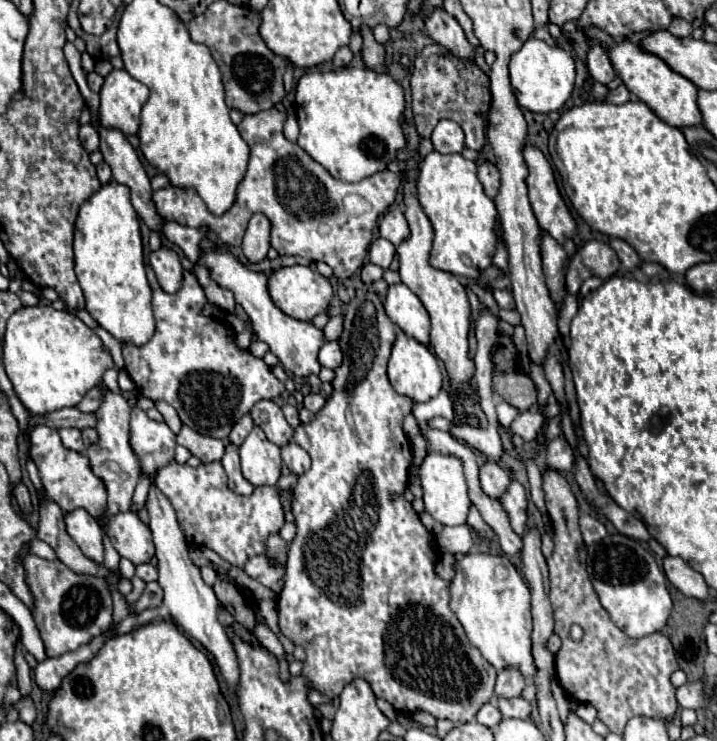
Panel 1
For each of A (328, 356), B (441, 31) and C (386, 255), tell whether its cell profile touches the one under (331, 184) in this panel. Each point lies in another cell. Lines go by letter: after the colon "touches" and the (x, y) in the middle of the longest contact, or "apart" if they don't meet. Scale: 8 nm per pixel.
A: apart
B: apart
C: touches (368, 249)

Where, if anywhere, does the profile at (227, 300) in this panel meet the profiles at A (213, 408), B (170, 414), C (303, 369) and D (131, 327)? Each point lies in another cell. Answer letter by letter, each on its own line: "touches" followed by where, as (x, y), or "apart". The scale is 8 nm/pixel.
A: touches (200, 285)
B: apart
C: touches (217, 282)
D: apart

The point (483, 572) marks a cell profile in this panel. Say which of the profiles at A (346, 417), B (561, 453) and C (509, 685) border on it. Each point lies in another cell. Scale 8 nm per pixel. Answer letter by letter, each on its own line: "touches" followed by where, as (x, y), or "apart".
A: touches (465, 631)
B: apart
C: touches (518, 671)

